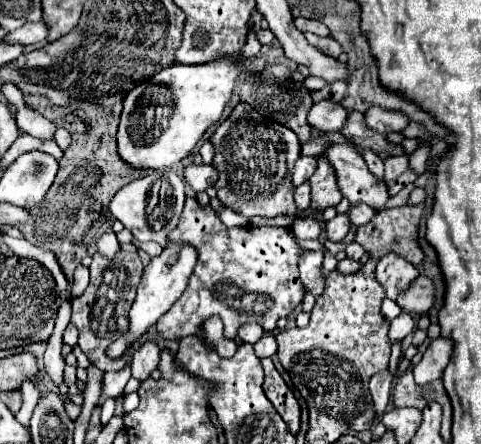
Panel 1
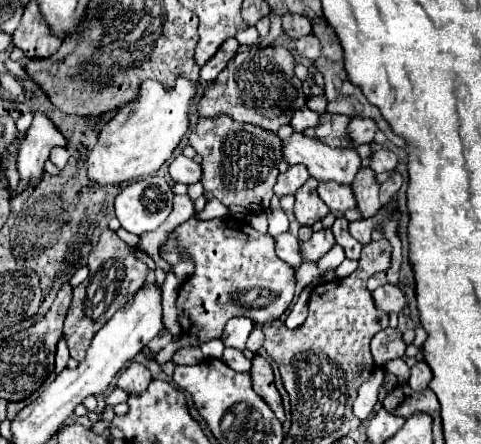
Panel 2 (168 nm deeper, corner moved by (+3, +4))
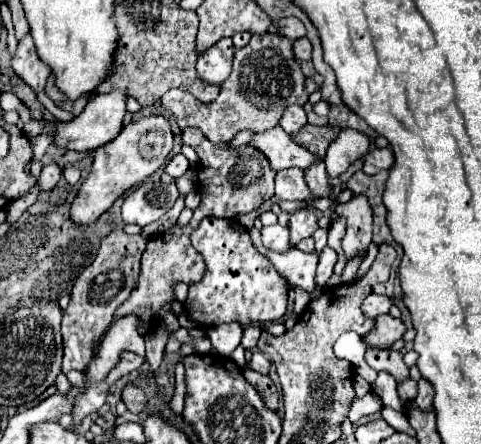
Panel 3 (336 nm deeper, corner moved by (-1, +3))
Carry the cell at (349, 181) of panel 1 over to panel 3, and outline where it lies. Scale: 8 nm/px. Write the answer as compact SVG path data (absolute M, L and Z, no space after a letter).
M272 128L270 132L260 132L252 138L252 144L266 152L270 156L270 164L274 164L274 170L284 168L300 168L308 170L322 158L312 154L308 148L294 142L290 134L286 134L282 128Z

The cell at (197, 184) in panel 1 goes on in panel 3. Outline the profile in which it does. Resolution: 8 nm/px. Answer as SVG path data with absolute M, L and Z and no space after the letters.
M176 154L176 156L166 164L166 168L164 168L164 170L166 170L172 178L180 178L188 168L190 168L188 158L186 158L184 154Z

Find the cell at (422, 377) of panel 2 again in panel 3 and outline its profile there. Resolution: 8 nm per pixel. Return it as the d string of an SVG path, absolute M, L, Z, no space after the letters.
M420 378L420 380L418 380L416 404L418 404L422 410L430 410L430 408L432 408L432 398L434 398L434 386L432 386L426 378Z

